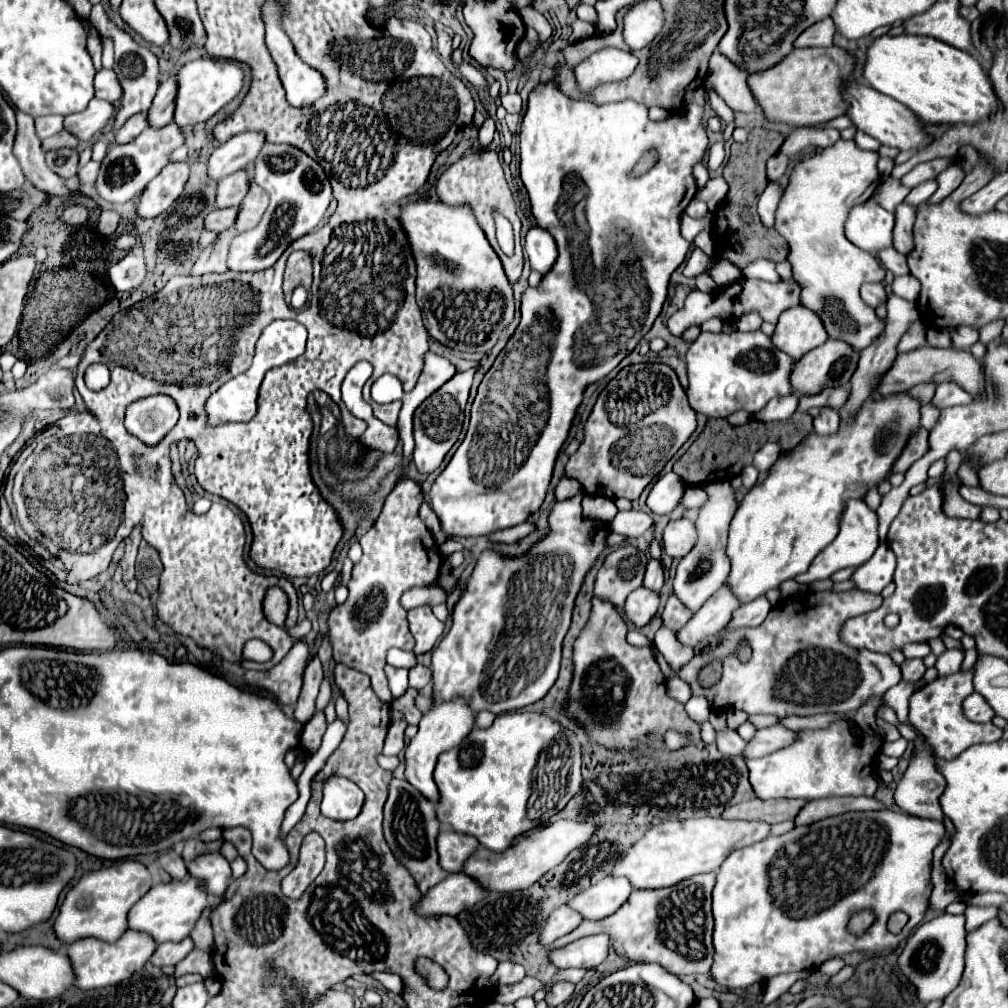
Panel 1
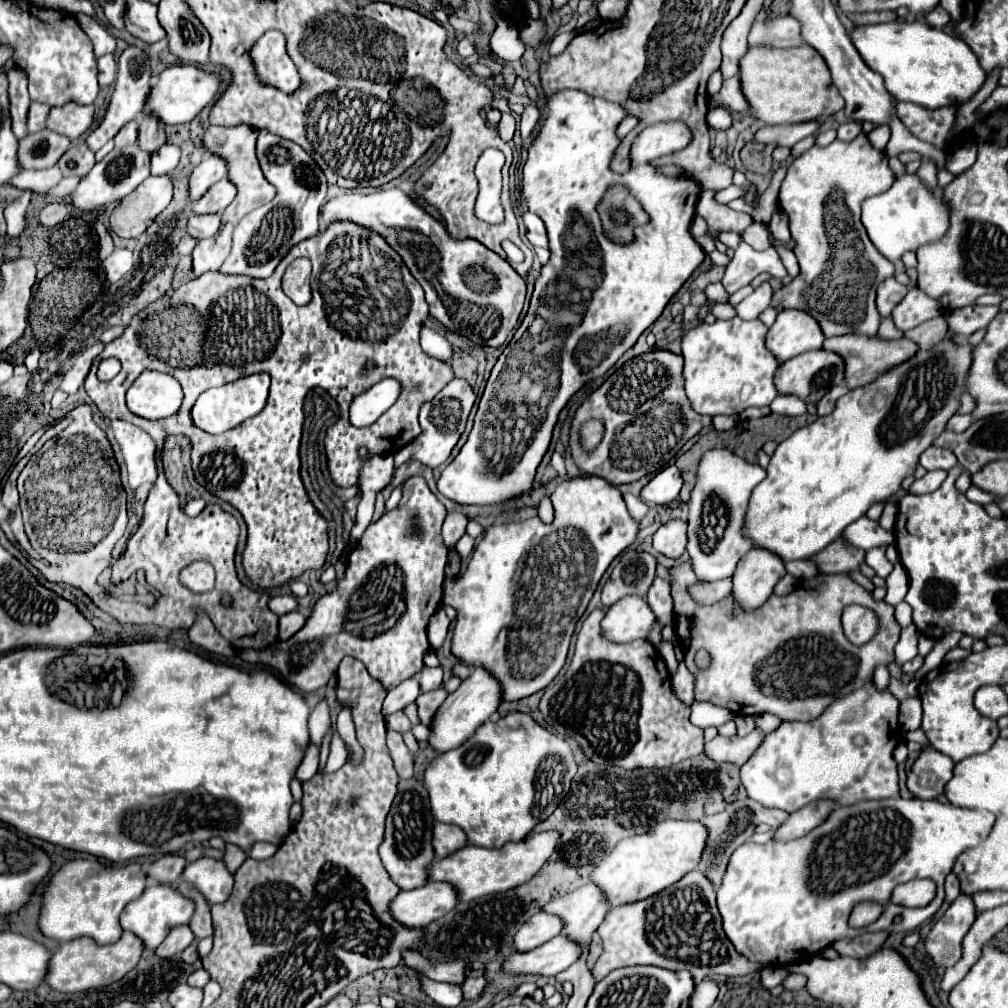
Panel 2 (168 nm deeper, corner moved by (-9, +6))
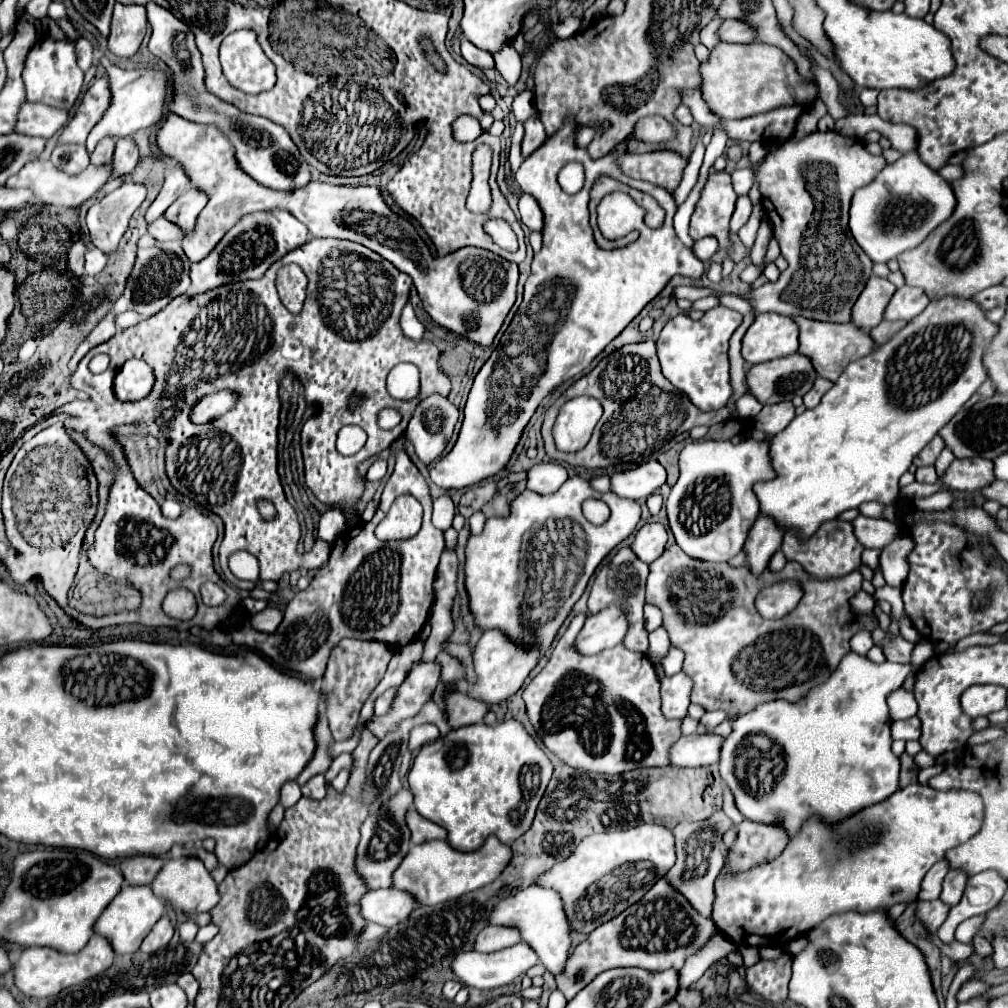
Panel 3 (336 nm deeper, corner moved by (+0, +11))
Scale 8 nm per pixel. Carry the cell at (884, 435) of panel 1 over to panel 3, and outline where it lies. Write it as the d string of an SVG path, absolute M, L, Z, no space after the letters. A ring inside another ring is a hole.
M941 297L939 301L931 301L925 311L921 315L917 315L915 319L911 319L901 331L897 331L887 343L883 345L877 345L873 349L873 353L869 353L867 357L863 359L857 359L853 363L849 363L841 377L837 379L837 383L833 385L833 389L829 389L823 399L821 399L821 405L819 407L813 407L813 409L805 409L801 415L797 415L781 433L777 433L773 439L771 439L771 463L773 463L773 469L777 471L777 477L773 481L767 481L767 483L757 483L755 485L755 493L759 497L759 503L761 503L761 511L771 515L773 519L779 521L781 527L785 529L791 529L791 527L797 527L799 533L803 537L811 537L819 525L823 521L829 521L829 519L835 519L839 513L847 511L847 509L853 509L853 507L859 507L861 503L865 501L879 501L883 505L891 505L899 499L899 477L911 467L915 455L939 433L941 427L945 427L953 415L969 401L969 397L981 387L981 383L987 379L987 369L983 365L983 353L987 353L987 345L991 343L991 337L995 337L995 333L999 331L999 325L997 323L991 323L987 317L985 317L985 311L973 301L973 299L965 299L965 297Z

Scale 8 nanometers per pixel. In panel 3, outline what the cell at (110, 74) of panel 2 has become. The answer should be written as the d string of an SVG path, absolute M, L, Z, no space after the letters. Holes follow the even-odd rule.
M79 37L79 39L75 41L75 53L77 53L79 67L81 67L83 71L87 71L87 69L91 67L91 63L93 63L93 45L91 45L87 39Z

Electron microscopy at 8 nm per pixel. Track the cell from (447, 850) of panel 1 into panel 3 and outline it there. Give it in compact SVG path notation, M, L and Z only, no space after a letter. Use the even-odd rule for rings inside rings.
M413 807L407 811L407 827L411 829L411 843L425 843L431 839L447 839L447 831L431 821L425 821Z

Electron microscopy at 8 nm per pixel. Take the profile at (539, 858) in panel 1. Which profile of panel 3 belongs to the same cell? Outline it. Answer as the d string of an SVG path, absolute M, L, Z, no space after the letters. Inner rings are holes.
M489 837L481 849L471 853L459 853L451 849L447 841L435 839L423 845L413 845L409 849L399 869L395 869L391 887L411 893L413 899L421 905L437 905L437 903L461 897L463 893L475 891L483 885L489 885L507 867L509 859L511 859L511 849L501 841L497 841L495 837Z

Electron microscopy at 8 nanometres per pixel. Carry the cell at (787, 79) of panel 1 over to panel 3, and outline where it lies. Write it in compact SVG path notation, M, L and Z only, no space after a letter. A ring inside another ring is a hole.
M719 43L711 49L709 59L699 65L701 97L709 111L721 119L745 119L783 105L809 105L819 97L817 85L803 81L795 63L775 45L765 43Z

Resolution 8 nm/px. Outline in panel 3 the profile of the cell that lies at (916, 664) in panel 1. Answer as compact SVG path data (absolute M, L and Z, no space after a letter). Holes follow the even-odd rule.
M895 637L895 639L887 639L881 645L881 649L883 649L887 661L893 661L893 663L909 663L913 643L909 643L903 637Z

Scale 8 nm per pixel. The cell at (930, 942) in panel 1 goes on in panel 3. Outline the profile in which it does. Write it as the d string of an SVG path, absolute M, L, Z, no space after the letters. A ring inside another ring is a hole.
M951 869L947 873L947 877L943 879L943 891L941 891L941 899L949 905L957 905L961 901L963 889L967 883L967 873L963 873L961 869Z

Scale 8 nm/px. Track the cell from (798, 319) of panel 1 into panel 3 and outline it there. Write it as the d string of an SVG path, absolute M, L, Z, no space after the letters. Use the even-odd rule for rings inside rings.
M759 313L743 337L741 357L747 365L787 357L799 347L797 323L779 313Z

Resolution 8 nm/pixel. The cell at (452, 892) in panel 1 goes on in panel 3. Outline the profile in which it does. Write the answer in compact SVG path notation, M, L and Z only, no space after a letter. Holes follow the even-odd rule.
M375 889L375 891L367 891L361 899L359 899L359 913L365 921L371 923L379 923L385 927L393 927L399 921L407 919L407 915L419 907L417 901L413 901L413 897L405 891L399 889Z

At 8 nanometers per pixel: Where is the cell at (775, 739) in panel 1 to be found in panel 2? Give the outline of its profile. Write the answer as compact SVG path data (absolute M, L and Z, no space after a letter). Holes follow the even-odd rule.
M754 730L744 738L716 736L712 742L706 742L704 752L716 762L734 762L734 764L742 766L756 752L756 746L760 746L760 742L764 742L764 734L766 734L764 730Z

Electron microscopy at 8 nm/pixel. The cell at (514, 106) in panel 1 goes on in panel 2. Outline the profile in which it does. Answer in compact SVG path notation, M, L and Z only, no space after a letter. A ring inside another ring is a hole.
M532 102L524 104L524 112L522 112L522 118L520 118L520 132L522 132L522 138L530 138L536 122L540 118L540 112L536 110L536 106Z

